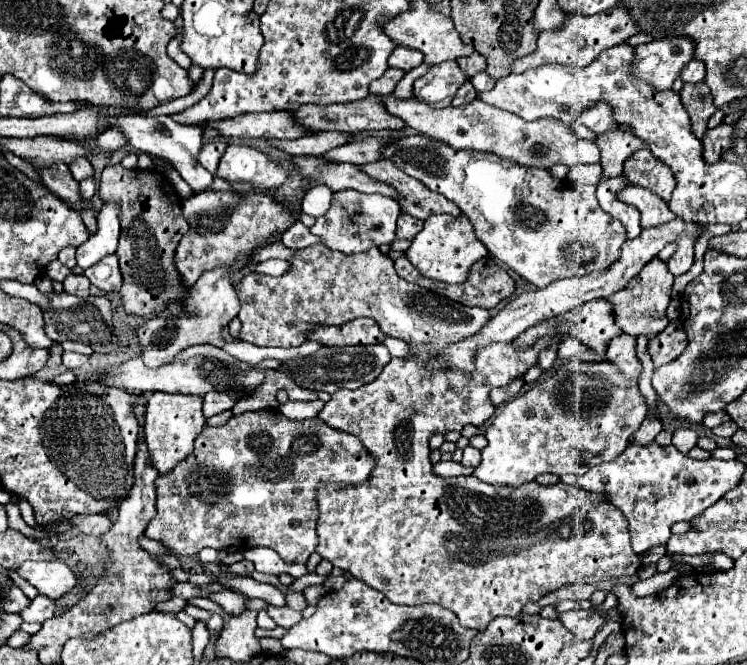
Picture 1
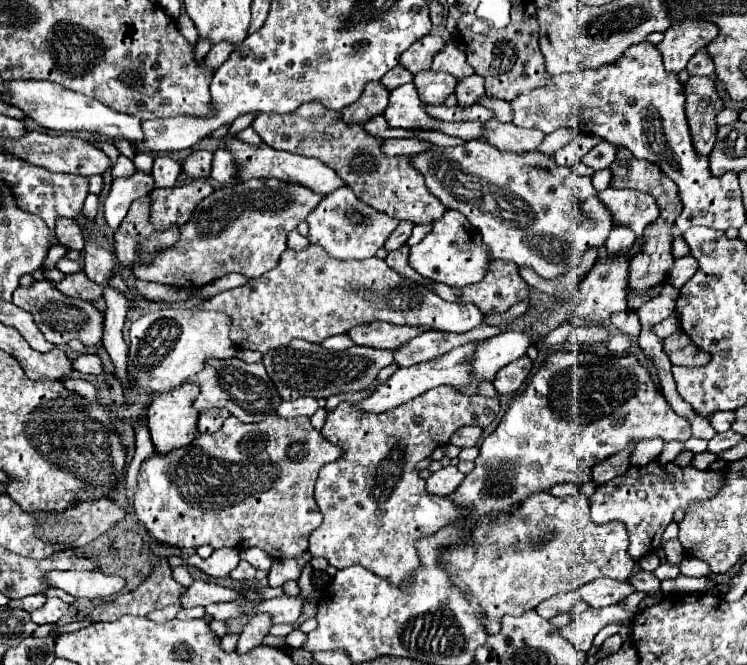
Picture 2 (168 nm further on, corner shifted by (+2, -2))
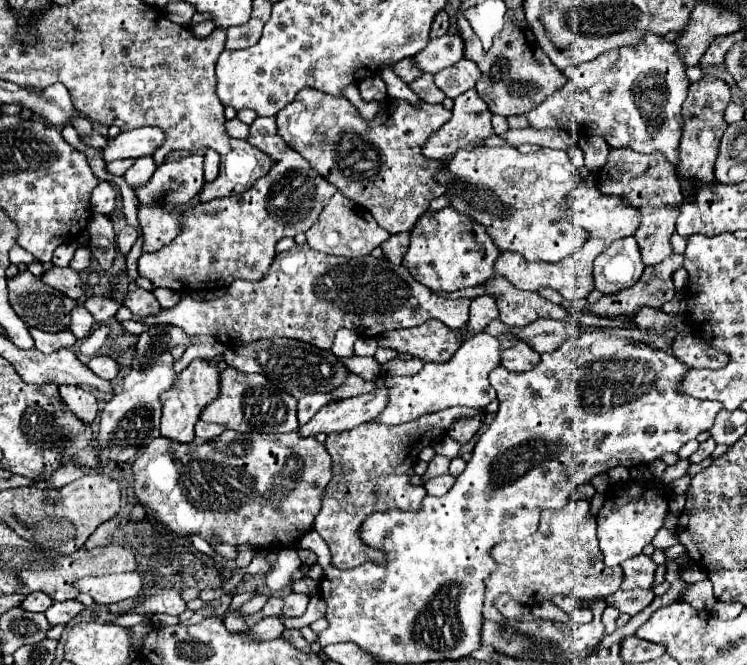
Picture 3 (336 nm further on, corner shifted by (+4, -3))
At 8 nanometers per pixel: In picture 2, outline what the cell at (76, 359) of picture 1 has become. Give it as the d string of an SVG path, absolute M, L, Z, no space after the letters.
M83 354L73 360L73 370L79 370L83 374L101 374L101 362L95 354Z

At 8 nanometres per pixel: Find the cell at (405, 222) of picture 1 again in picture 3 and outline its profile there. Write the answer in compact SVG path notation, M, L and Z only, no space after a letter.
M409 233L391 235L387 241L381 243L381 249L383 249L385 257L387 257L391 263L399 265L401 259L403 259L403 255L405 255L407 249L409 249Z

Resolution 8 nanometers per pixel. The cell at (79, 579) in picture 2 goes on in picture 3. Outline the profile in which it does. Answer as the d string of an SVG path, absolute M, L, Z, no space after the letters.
M113 573L101 577L83 577L75 581L81 593L89 593L95 603L109 605L135 597L143 587L143 577L139 573Z

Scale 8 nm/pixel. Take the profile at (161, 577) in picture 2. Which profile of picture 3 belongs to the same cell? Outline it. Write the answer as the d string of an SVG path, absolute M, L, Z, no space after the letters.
M161 589L157 595L149 597L145 603L135 607L135 613L169 613L181 615L185 611L185 601L175 589Z

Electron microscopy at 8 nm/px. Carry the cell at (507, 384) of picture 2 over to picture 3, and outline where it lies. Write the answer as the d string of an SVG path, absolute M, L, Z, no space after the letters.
M499 335L501 343L501 363L511 371L529 371L539 363L539 353L531 349L531 345L523 343L523 339L515 339L511 335Z

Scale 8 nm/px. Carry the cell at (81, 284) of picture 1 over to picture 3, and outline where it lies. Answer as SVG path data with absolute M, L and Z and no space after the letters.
M49 267L43 275L41 275L41 281L49 287L55 287L57 291L61 291L63 295L79 301L85 291L83 291L83 281L79 277L77 271L73 271L71 267Z

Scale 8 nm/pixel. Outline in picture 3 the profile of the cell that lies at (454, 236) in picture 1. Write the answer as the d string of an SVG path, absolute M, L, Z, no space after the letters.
M455 207L425 213L411 231L411 245L403 257L403 267L433 291L453 293L465 287L475 287L491 277L493 263L499 257L499 249L487 235L481 223L475 223L469 215L461 215Z

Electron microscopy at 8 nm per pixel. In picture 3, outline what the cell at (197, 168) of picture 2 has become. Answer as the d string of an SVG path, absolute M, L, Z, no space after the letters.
M189 155L159 165L147 185L135 189L135 195L147 207L179 207L187 205L201 191L203 183L203 157Z

